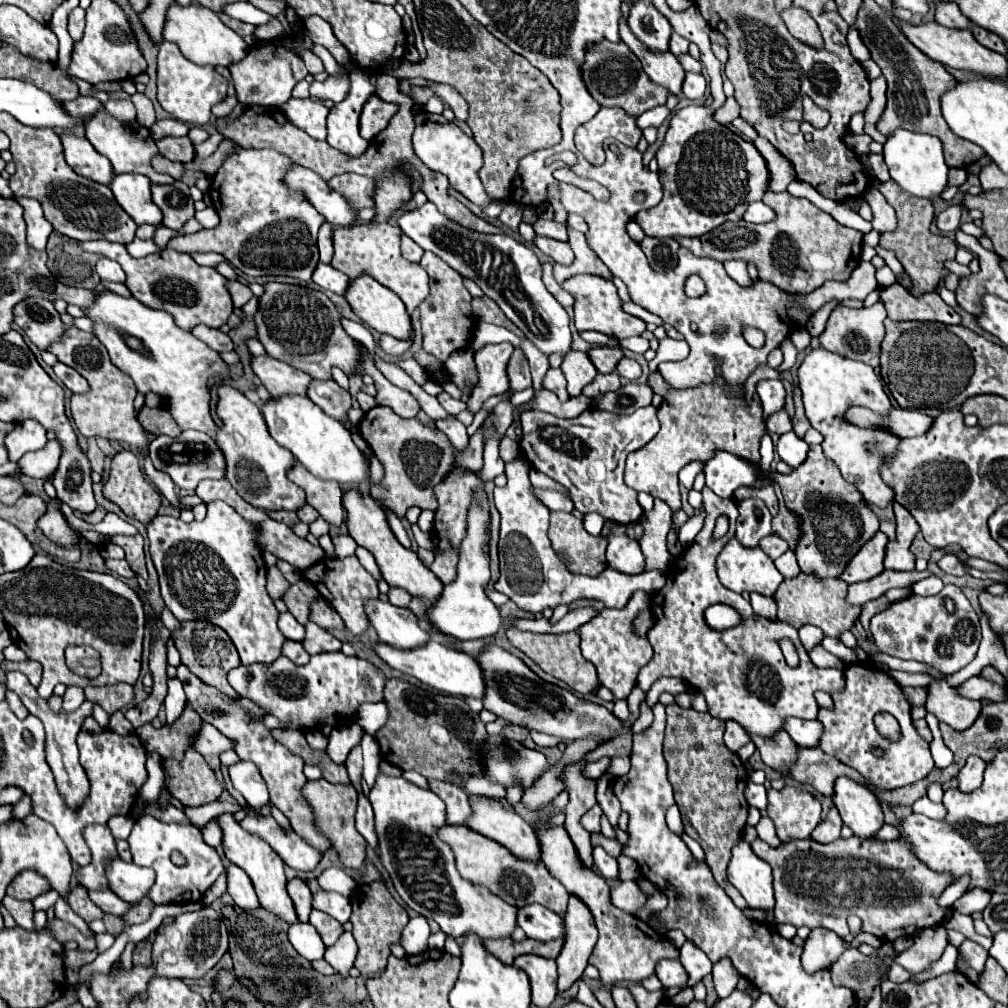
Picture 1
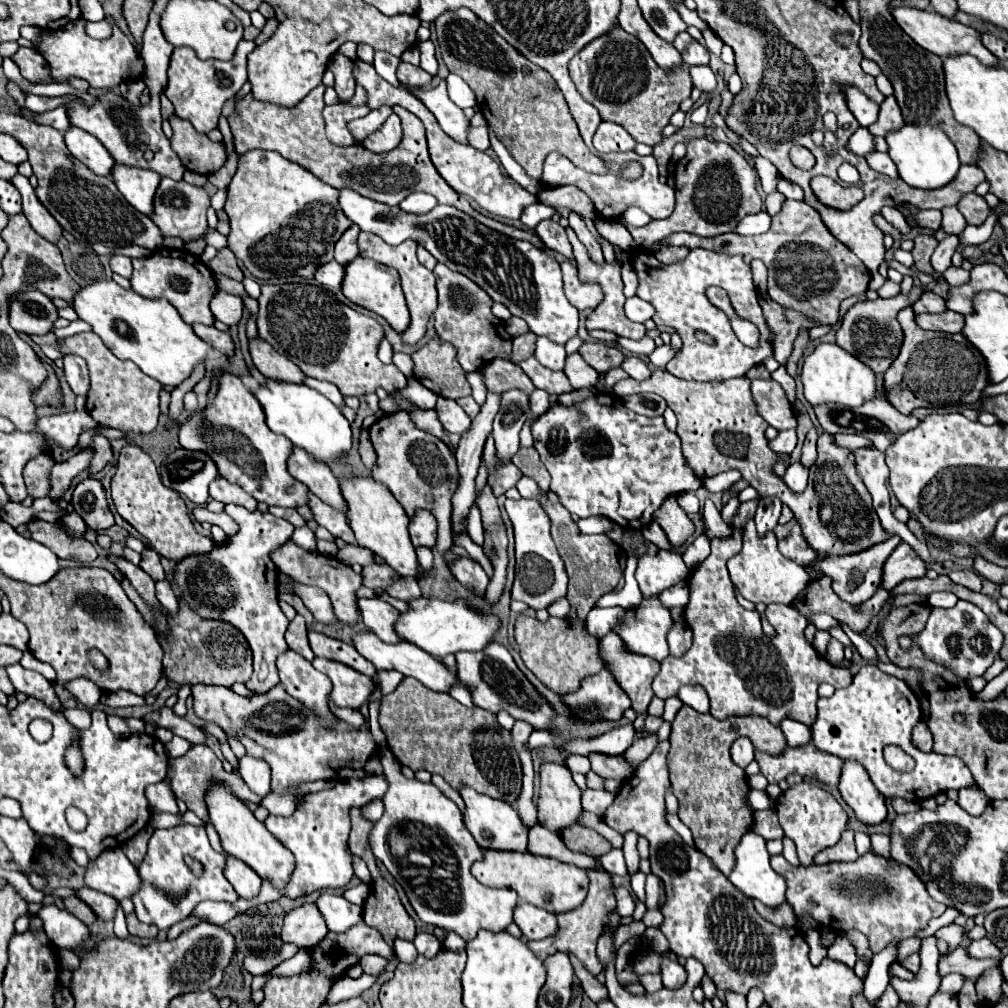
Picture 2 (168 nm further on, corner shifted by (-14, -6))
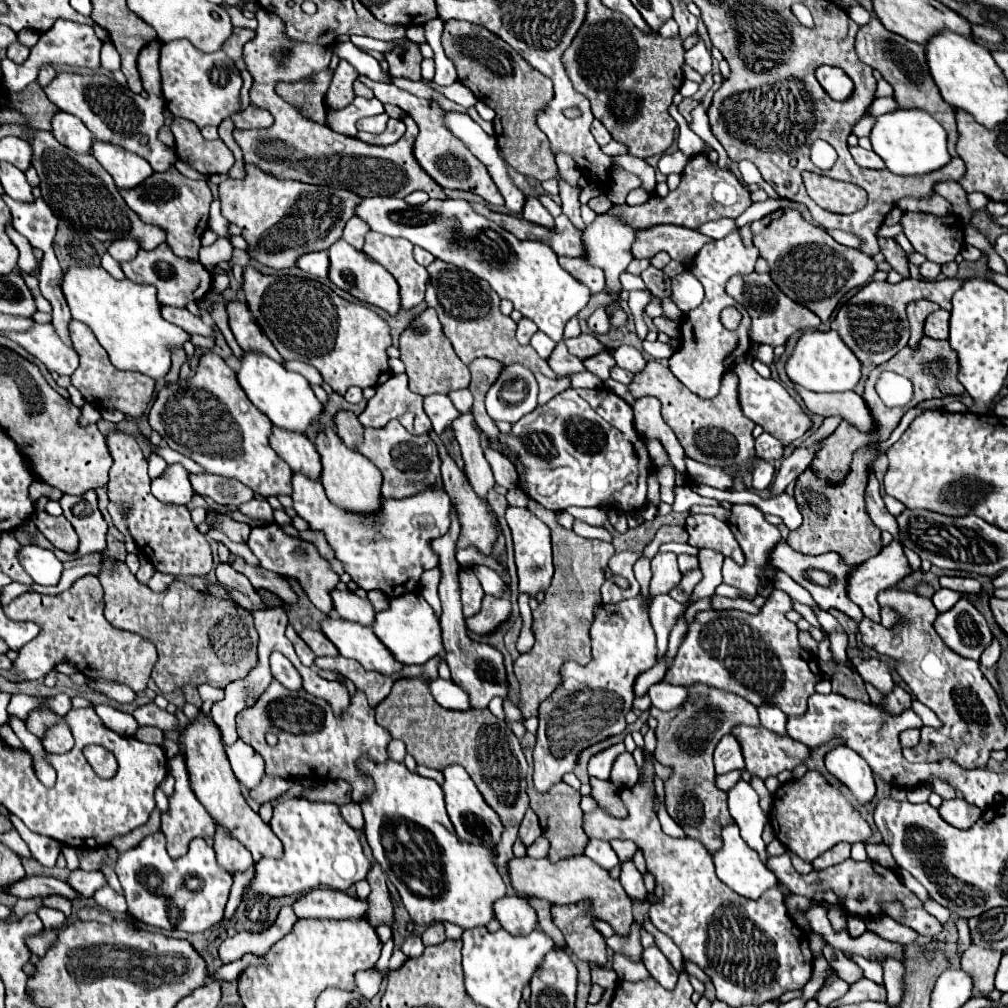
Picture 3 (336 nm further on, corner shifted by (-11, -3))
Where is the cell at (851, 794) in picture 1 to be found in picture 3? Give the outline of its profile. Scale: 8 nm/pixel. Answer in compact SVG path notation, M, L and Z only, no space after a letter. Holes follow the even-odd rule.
M839 745L825 757L827 771L843 783L859 803L871 803L875 797L875 781L867 761L853 749Z

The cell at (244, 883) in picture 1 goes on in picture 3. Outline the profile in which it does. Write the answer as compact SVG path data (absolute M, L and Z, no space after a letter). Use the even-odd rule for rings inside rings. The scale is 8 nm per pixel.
M217 827L213 841L215 841L213 849L217 853L217 865L221 865L221 869L225 869L229 875L243 873L253 867L253 859L249 851L239 841L229 837L223 829Z

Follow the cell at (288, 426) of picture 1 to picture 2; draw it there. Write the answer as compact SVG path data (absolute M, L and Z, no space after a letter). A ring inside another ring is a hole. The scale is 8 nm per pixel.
M266 378L266 384L258 388L256 398L264 410L268 428L276 434L284 434L294 446L304 448L306 452L316 456L316 460L328 462L340 458L350 450L352 446L350 422L340 414L340 410L328 398L308 388L306 384L292 384Z

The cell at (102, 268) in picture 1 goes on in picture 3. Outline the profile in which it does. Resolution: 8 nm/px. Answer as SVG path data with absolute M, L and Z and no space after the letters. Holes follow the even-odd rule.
M119 239L119 241L113 241L109 245L109 255L117 261L117 263L125 263L125 261L131 261L139 251L139 243L133 241L133 239Z

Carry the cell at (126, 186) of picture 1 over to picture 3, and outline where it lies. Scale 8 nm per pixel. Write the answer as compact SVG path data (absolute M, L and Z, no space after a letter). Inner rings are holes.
M95 141L91 155L115 179L115 185L119 189L133 189L133 187L141 185L141 181L145 181L147 177L153 175L149 161L145 161L143 157L137 157L125 149L119 149L119 145Z

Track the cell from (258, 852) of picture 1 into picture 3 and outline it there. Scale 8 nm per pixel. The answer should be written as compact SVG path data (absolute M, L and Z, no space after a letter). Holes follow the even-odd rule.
M201 713L201 717L197 721L193 721L181 733L181 743L185 745L183 753L185 753L185 761L187 761L187 769L189 769L189 777L191 777L191 789L197 795L199 803L209 811L213 821L219 827L223 827L233 839L241 841L253 855L255 863L265 857L281 857L281 841L275 837L271 827L267 823L263 823L259 813L255 813L247 805L245 797L241 795L239 781L233 775L233 771L229 769L229 759L225 757L223 743L221 743L221 737L219 737L215 725Z

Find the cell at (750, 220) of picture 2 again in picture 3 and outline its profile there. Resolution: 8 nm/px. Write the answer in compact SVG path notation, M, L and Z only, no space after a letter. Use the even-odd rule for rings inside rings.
M717 219L717 221L709 221L707 225L699 227L699 233L713 237L713 239L723 239L733 231L739 231L739 225L735 219Z

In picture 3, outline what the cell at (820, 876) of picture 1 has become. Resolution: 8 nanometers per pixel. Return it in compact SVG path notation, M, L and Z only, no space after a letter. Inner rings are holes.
M783 853L783 855L777 855L777 857L769 857L767 867L777 875L777 879L781 883L785 883L785 887L791 893L813 899L817 891L833 891L839 899L839 907L843 907L849 915L857 915L861 919L879 917L883 913L883 903L895 903L895 901L899 901L903 909L915 909L915 907L923 909L923 901L901 883L901 879L897 877L895 871L881 867L871 859L865 859L865 861L847 859L847 861L843 861L839 865L833 865L825 871L811 871L807 875L801 875L793 869L793 865L789 861L789 855Z

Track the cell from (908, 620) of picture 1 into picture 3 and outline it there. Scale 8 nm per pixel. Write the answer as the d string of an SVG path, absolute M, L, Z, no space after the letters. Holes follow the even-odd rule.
M961 599L953 609L939 613L935 631L951 651L973 661L979 661L981 653L995 639L987 619L967 599Z

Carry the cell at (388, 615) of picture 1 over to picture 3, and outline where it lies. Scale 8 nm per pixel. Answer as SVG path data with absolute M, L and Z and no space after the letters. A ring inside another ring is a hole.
M335 589L331 593L331 597L333 597L333 603L335 603L335 613L341 619L373 627L375 609L373 609L373 605L367 597L359 597L355 593L343 593L339 589Z

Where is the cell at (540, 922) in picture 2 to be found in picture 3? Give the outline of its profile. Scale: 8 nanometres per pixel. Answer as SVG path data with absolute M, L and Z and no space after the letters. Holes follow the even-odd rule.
M503 897L495 901L493 905L495 917L503 925L505 931L511 935L529 935L537 927L537 913L533 913L533 907L525 897Z

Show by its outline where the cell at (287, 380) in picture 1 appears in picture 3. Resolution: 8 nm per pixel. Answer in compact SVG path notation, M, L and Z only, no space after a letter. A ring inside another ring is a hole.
M241 301L229 303L227 313L229 313L229 327L243 351L253 349L253 353L265 353L267 357L273 357L277 363L281 365L285 363L285 359L277 353L273 343L265 337L265 333L253 321L253 315L245 303Z

